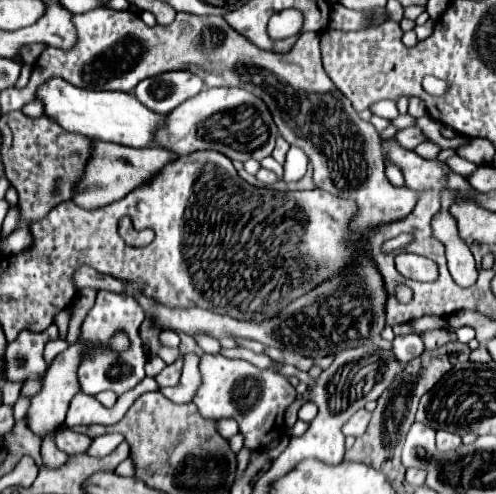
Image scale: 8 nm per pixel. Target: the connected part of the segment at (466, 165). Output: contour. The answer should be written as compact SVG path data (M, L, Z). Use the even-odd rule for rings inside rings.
M453 155L453 157L447 161L447 165L449 165L455 173L459 173L461 177L467 177L469 173L475 171L475 165L473 165L471 161L467 161L467 159L461 159L459 155Z

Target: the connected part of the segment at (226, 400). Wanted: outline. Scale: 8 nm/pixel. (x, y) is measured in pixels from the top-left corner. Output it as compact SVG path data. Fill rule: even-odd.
M203 355L201 357L201 373L203 385L195 395L193 403L199 413L207 419L229 417L239 425L239 433L243 435L243 443L249 451L265 449L271 441L283 435L283 415L287 407L295 401L295 387L283 377L277 367L269 367L265 371L241 359L225 359L223 355Z

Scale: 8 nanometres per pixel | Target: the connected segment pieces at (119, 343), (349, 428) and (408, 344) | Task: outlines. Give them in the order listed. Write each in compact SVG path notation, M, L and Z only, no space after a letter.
M117 331L117 333L109 339L109 345L107 345L107 347L109 347L111 351L121 353L121 351L125 351L129 345L131 345L131 341L129 341L127 333L125 333L125 331Z
M359 409L359 411L351 417L351 421L347 421L347 425L343 427L343 433L345 433L345 435L355 435L355 437L359 437L359 435L363 435L363 433L367 431L369 421L371 421L371 413L369 413L367 409Z
M405 335L405 337L395 337L393 341L393 353L399 357L403 363L409 363L413 357L419 357L425 351L425 345L419 335Z

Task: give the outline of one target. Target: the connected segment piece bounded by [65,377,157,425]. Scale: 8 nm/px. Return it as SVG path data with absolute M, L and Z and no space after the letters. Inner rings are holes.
M145 377L135 389L127 391L123 397L119 397L117 405L113 409L107 409L103 407L95 397L91 395L85 395L85 393L77 393L73 399L71 399L71 405L69 405L69 411L67 411L67 419L65 423L67 425L93 425L93 423L103 423L103 425L113 425L115 421L119 421L127 409L129 409L129 403L133 403L139 395L143 395L145 391L155 391L157 389L157 383L153 377Z

